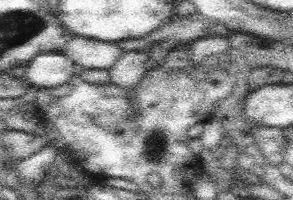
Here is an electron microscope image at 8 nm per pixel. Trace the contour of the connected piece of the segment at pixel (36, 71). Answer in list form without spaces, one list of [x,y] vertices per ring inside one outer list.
[[[49,52],[35,56],[26,66],[25,77],[41,89],[57,88],[67,84],[77,72],[75,62],[62,52]]]

